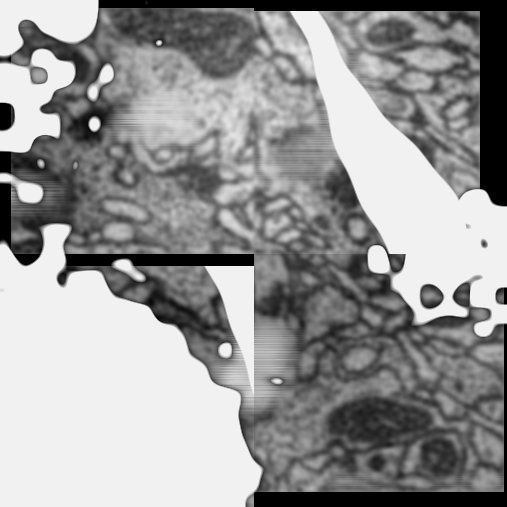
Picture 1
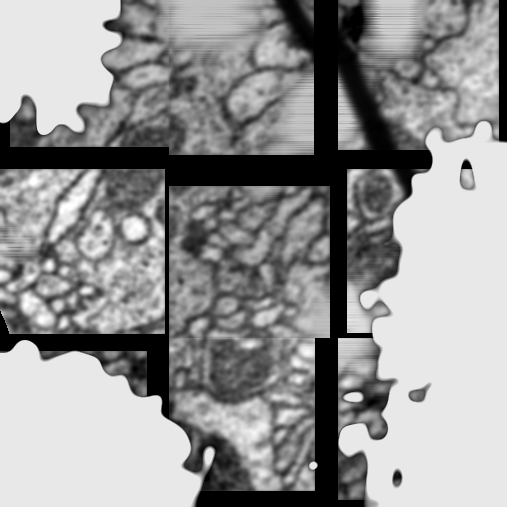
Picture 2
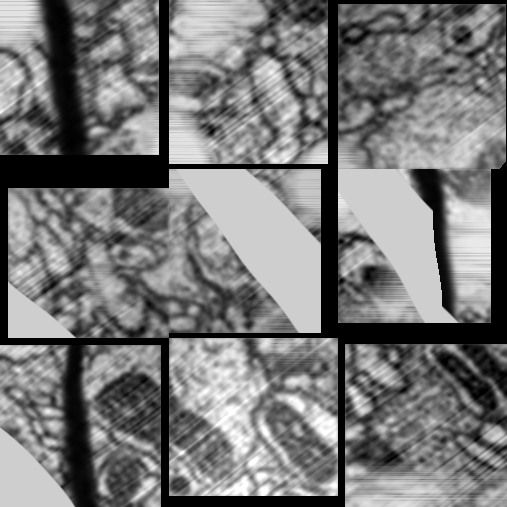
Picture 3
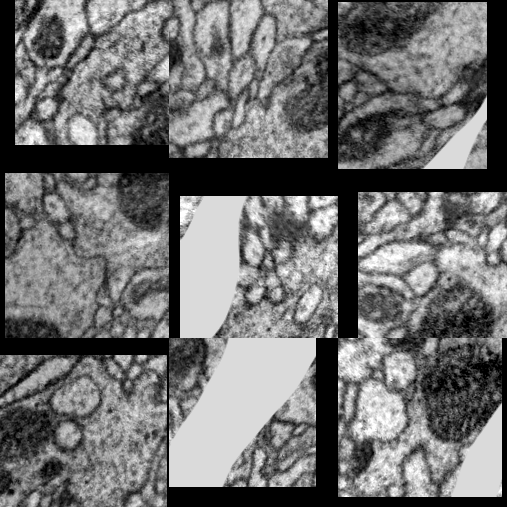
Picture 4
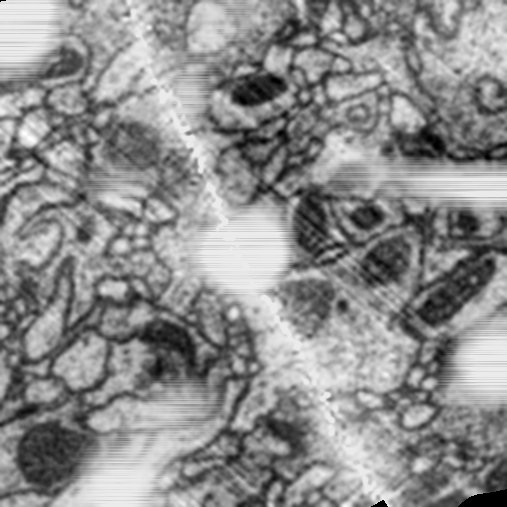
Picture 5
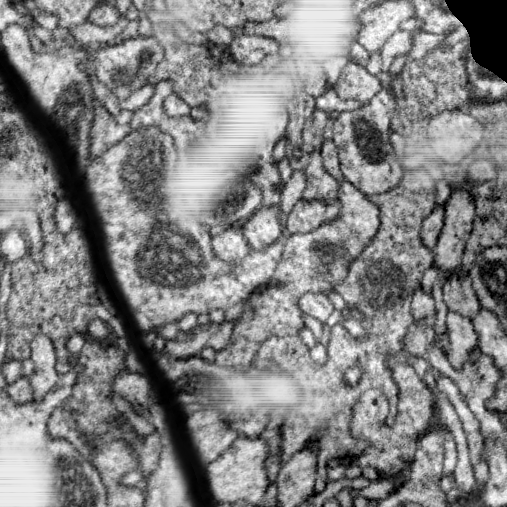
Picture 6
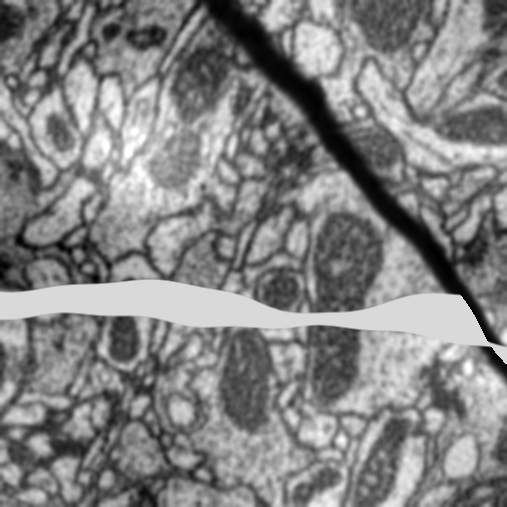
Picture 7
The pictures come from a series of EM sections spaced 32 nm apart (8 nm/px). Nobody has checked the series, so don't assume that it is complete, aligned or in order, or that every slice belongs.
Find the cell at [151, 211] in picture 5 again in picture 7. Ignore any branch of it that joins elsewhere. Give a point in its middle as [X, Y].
[249, 166]

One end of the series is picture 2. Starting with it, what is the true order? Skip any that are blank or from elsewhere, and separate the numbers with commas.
2, 4, 7, 1, 3, 6, 5

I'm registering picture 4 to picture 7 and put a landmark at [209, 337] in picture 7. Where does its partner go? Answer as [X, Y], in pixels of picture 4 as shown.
[133, 78]

